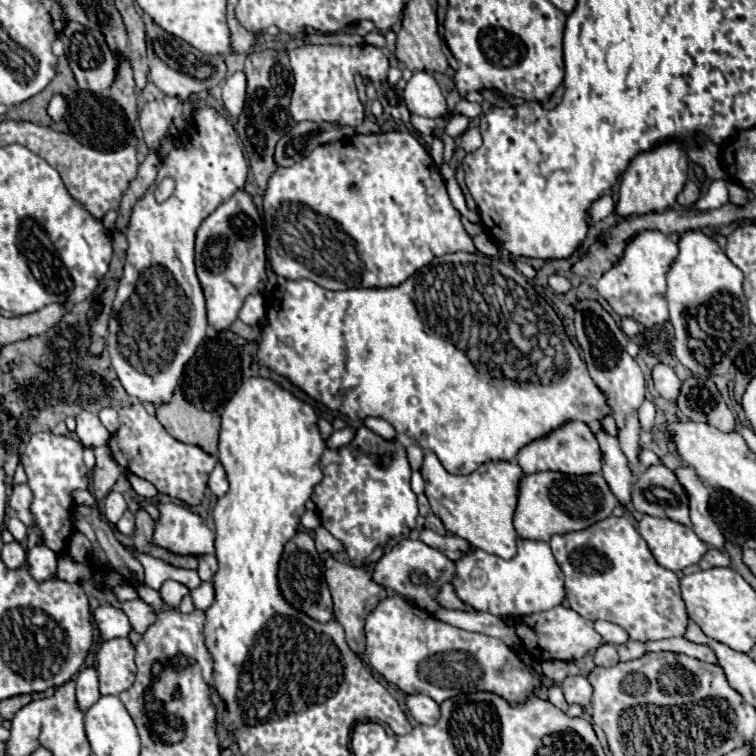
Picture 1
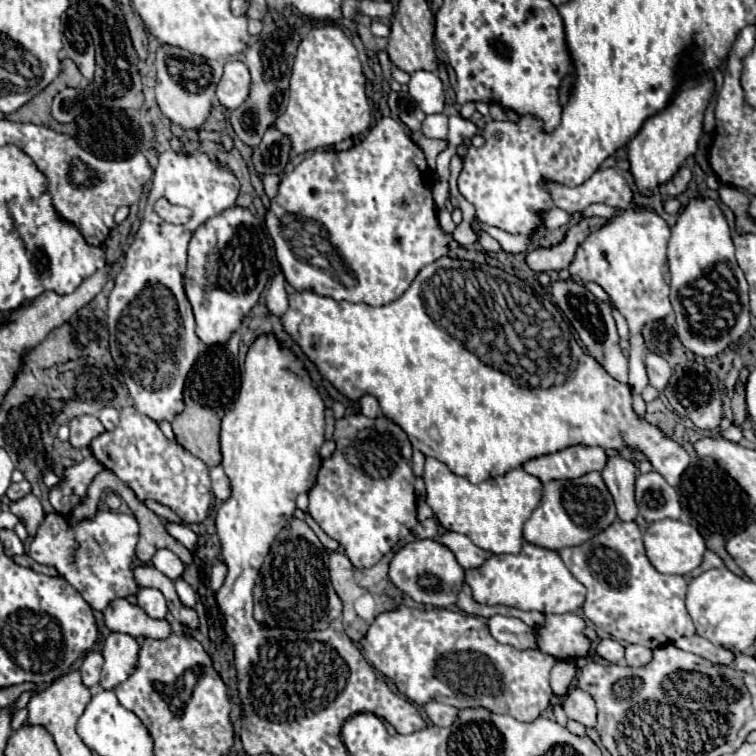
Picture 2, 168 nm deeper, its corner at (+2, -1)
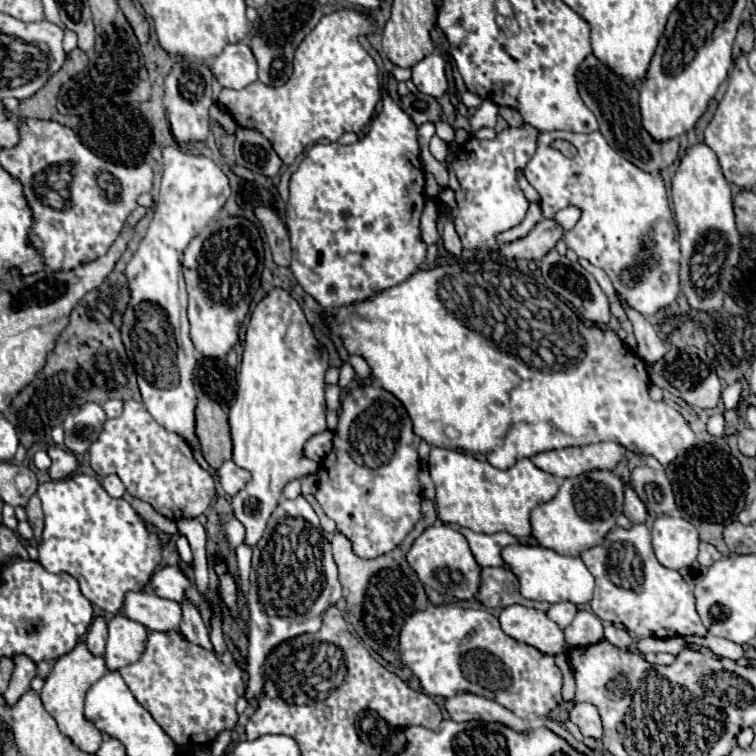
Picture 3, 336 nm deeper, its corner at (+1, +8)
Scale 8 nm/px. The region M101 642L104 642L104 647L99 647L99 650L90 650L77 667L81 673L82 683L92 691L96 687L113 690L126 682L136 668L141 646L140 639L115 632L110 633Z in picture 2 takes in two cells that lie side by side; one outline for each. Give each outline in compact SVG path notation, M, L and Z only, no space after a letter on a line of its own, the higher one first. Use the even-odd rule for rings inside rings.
M112 632L101 642L104 642L104 647L99 647L99 650L104 663L99 687L113 690L126 682L134 672L141 646L140 639Z
M90 650L77 667L81 673L82 683L92 691L99 687L103 663L100 650Z

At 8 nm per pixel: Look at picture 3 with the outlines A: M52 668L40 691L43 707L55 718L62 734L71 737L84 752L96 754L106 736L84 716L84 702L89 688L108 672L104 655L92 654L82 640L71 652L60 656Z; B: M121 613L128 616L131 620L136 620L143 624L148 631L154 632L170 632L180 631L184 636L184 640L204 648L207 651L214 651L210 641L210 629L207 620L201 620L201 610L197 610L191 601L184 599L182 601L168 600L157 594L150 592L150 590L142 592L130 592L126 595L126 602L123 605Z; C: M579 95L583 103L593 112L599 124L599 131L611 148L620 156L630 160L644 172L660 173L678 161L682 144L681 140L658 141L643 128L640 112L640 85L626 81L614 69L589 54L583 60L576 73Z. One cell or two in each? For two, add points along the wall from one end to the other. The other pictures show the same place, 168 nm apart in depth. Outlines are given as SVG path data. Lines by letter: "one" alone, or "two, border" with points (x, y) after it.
A: one
B: two, border (180, 601), (181, 621), (178, 627), (179, 630)
C: one

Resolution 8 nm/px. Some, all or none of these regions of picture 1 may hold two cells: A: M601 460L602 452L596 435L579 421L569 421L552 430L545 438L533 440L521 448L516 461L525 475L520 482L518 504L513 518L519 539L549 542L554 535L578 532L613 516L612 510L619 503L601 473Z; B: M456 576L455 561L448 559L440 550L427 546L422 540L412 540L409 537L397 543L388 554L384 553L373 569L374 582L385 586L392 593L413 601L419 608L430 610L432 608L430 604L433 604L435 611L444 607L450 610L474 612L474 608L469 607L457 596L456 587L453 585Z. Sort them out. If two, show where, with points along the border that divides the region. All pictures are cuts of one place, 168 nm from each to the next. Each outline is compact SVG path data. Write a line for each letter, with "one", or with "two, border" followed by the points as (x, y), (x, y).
A: two, border (600, 472), (566, 474), (547, 470), (525, 475)
B: two, border (452, 583), (446, 582), (436, 594), (436, 601), (441, 606)

